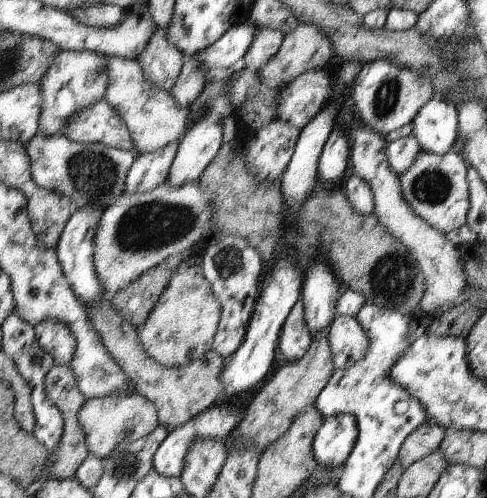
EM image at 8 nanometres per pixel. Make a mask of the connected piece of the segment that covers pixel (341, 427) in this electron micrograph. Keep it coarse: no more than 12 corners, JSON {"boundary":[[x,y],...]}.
{"boundary":[[352,414],[326,417],[312,444],[315,466],[336,471],[359,439]]}

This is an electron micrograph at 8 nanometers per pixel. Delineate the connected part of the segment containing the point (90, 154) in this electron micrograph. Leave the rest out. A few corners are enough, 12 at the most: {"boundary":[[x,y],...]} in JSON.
{"boundary":[[39,132],[24,143],[35,185],[107,207],[135,153]]}

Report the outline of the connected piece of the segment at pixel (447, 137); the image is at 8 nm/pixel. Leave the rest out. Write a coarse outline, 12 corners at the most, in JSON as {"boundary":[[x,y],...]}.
{"boundary":[[435,96],[411,124],[421,149],[451,154],[458,109]]}

